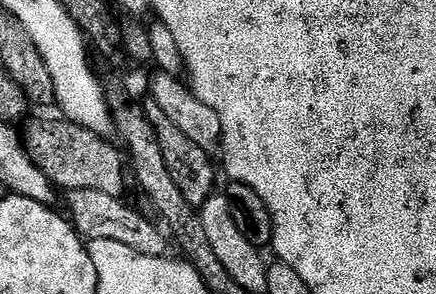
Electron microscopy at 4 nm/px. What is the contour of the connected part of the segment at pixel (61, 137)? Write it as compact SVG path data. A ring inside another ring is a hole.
M64 117L41 119L33 123L23 135L26 154L38 169L49 178L54 188L68 193L75 189L95 189L95 193L124 196L127 163L122 152L112 147L106 138L96 135L78 123L70 123ZM122 159L122 160L121 160Z

